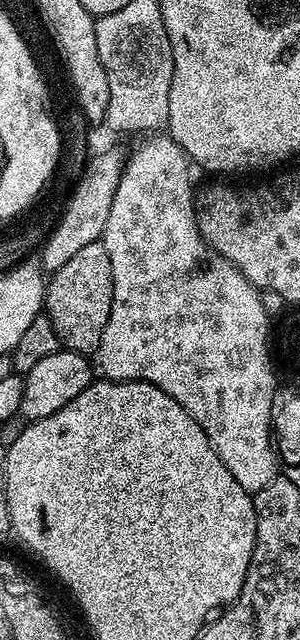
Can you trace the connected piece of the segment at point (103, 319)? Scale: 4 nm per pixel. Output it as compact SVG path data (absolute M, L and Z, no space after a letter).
M102 242L86 245L75 257L66 261L45 283L45 314L51 318L59 342L68 351L79 351L91 357L103 340L113 301L113 277L109 253Z

